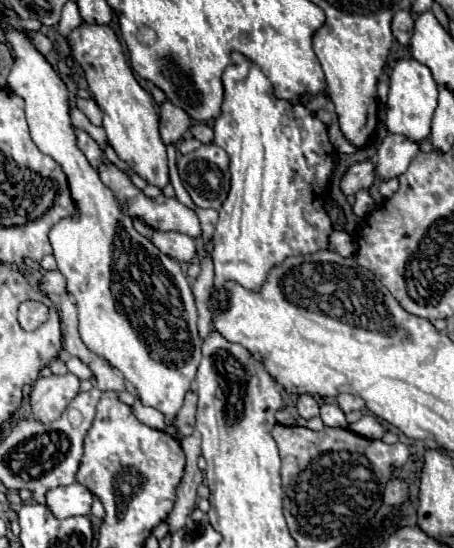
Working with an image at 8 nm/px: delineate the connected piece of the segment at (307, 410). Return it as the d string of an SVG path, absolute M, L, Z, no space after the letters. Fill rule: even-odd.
M302 394L302 396L298 398L296 408L298 408L298 414L300 414L302 418L306 418L306 420L310 420L310 418L314 418L314 416L320 414L320 404L318 404L318 400L316 400L314 396L310 396L310 394Z

